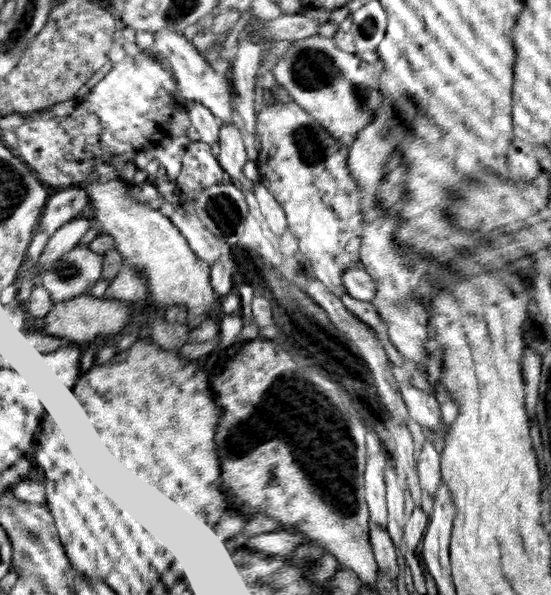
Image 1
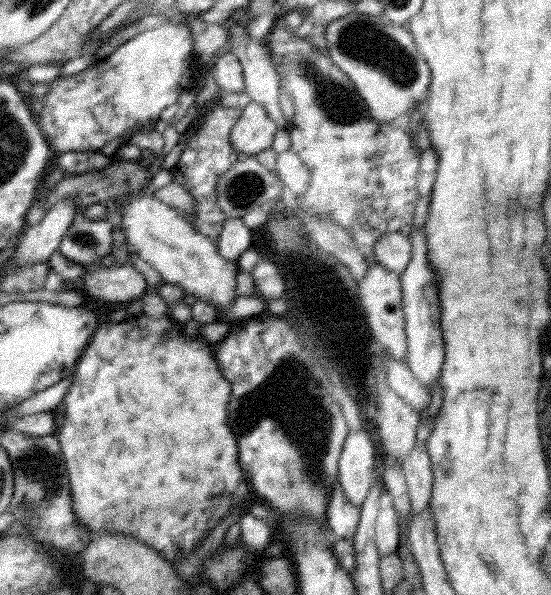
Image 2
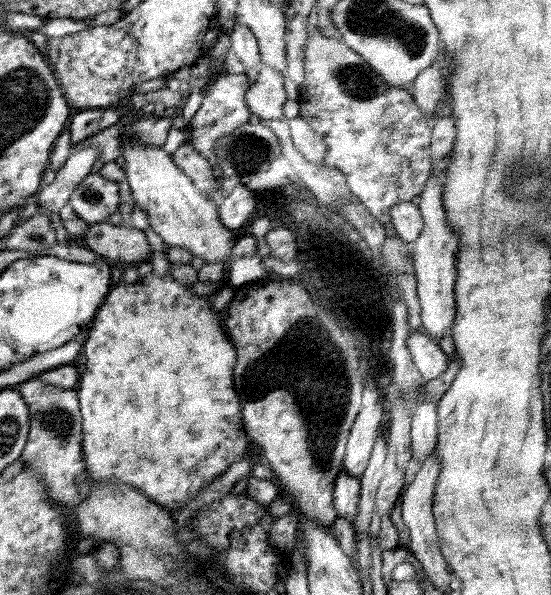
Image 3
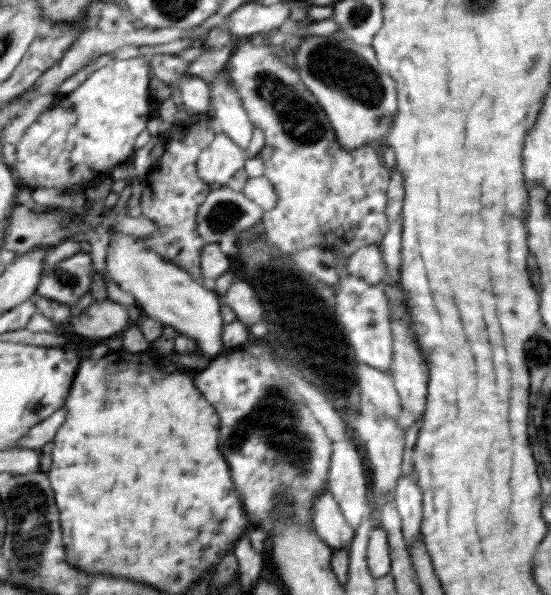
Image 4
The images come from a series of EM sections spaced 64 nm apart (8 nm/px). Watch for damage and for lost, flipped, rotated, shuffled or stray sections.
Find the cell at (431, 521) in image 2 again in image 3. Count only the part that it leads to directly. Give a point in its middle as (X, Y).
(417, 508)

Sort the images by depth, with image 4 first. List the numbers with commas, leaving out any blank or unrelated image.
4, 2, 3, 1

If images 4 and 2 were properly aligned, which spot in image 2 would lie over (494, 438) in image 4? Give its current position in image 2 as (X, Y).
(506, 429)

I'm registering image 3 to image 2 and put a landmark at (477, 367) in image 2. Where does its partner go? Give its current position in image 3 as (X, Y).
(486, 332)

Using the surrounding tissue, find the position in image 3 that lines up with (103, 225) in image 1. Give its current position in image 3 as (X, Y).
(117, 152)

